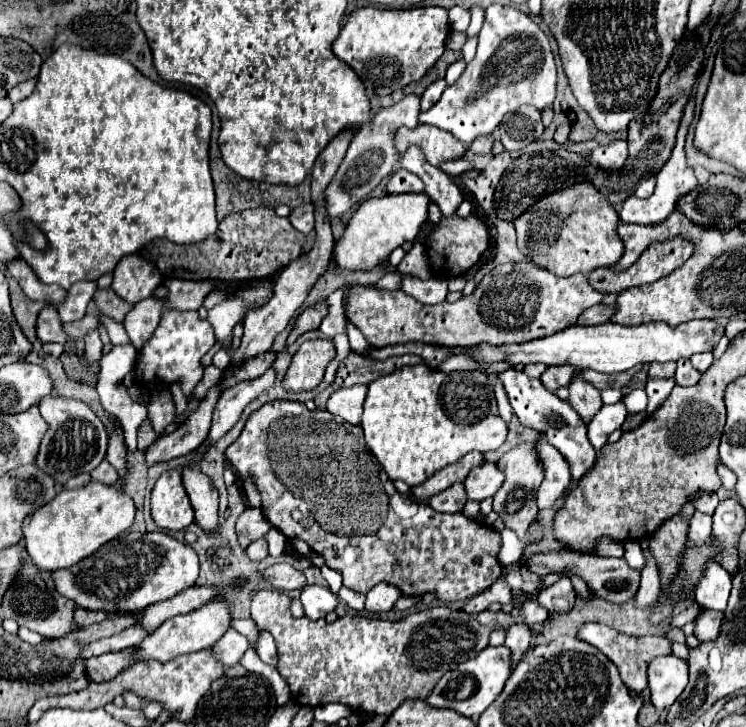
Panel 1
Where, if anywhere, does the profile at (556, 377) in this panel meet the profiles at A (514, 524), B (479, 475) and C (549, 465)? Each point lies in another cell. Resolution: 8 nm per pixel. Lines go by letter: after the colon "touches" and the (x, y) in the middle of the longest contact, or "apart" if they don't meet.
A: apart
B: apart
C: apart

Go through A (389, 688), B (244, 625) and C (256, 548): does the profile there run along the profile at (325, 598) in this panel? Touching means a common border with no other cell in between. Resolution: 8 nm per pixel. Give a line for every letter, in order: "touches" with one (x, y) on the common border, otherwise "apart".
A: touches (312, 619)
B: apart
C: apart

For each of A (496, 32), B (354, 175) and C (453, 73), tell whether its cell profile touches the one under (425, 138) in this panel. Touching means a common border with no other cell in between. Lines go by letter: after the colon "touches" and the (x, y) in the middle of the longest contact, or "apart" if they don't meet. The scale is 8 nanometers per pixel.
A: touches (445, 131)
B: touches (394, 135)
C: apart

